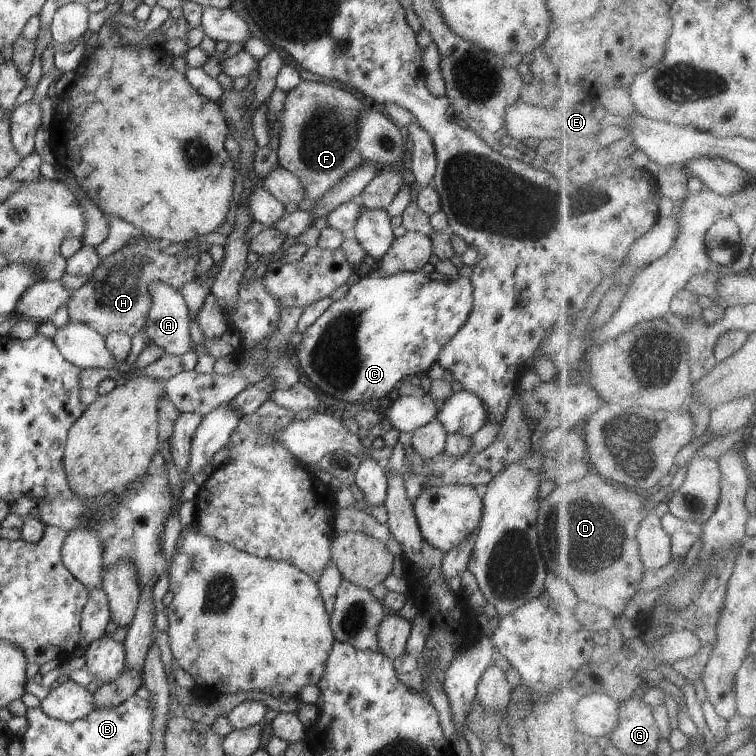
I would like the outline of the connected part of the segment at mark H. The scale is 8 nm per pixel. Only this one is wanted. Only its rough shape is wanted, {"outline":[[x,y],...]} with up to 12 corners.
{"outline":[[152,237],[101,257],[69,320],[106,338],[145,332],[149,288],[215,267],[204,248],[163,254]]}

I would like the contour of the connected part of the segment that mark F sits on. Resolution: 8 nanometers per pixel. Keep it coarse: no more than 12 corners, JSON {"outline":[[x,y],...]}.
{"outline":[[301,80],[278,114],[279,166],[319,199],[366,163],[352,90]]}

